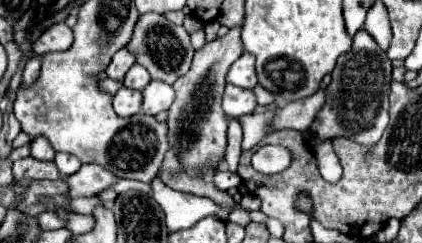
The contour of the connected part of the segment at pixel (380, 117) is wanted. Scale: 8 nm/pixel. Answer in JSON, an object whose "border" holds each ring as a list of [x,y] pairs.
{"border":[[[361,29],[353,37],[353,47],[337,59],[333,69],[333,81],[327,87],[325,107],[311,125],[311,131],[321,139],[333,139],[337,135],[349,137],[363,147],[379,143],[389,123],[389,85],[391,85],[391,61],[385,51],[373,41],[373,37]]]}

